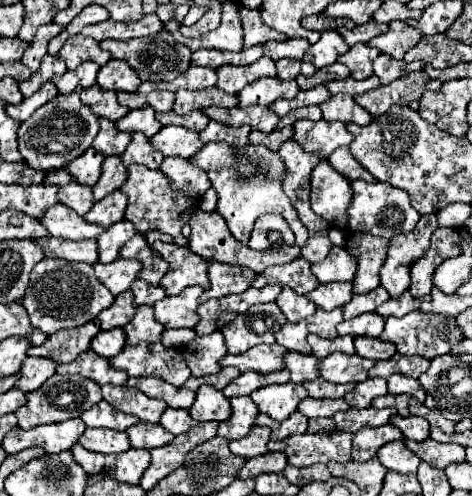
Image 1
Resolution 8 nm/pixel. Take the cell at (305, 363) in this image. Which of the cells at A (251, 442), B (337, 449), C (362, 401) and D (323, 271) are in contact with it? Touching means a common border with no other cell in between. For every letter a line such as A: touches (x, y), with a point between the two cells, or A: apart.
A: apart
B: apart
C: apart
D: apart

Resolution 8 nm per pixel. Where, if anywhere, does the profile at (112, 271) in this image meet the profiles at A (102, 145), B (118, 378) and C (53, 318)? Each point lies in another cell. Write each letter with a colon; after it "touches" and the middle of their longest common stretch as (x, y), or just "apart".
A: apart
B: apart
C: touches (101, 282)

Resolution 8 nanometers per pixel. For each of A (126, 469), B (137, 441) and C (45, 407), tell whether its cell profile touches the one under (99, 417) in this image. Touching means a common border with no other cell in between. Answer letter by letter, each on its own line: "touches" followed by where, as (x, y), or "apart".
A: apart
B: touches (131, 424)
C: touches (89, 408)

